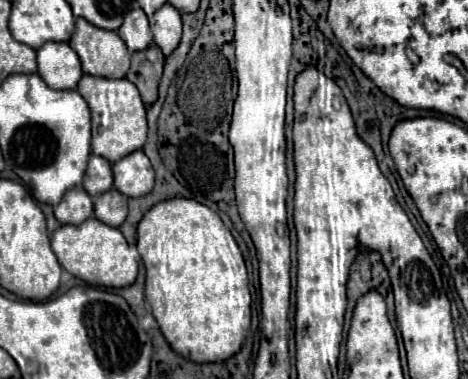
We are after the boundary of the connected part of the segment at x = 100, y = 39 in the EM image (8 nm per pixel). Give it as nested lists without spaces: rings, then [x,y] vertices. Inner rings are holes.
[[[82,17],[76,19],[76,31],[68,45],[78,53],[82,71],[106,79],[122,79],[130,67],[130,51],[116,31],[96,29]]]

